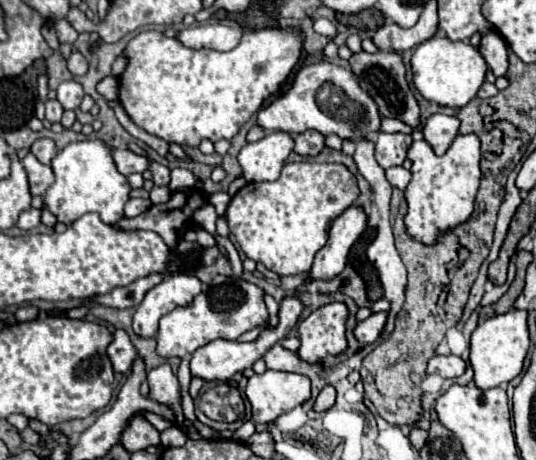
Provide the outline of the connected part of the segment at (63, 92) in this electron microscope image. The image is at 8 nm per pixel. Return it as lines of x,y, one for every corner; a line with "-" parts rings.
62,81
58,85
58,101
62,103
64,109
76,109
82,103
84,89
78,81

